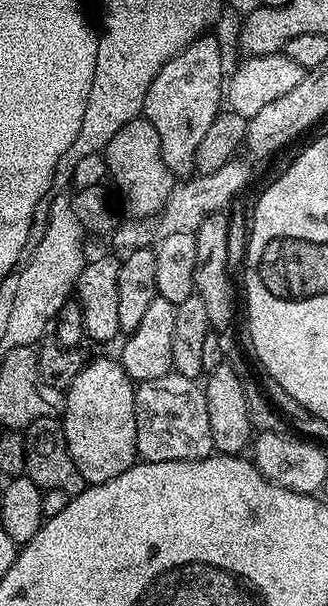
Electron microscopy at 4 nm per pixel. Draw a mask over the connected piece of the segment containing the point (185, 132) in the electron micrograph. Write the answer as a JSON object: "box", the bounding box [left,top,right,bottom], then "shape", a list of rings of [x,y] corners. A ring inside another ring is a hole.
{"box":[144,34,222,178],"shape":[[[206,34],[175,54],[155,74],[155,82],[151,82],[145,95],[144,119],[152,122],[159,133],[161,157],[174,178],[189,178],[197,172],[195,150],[199,150],[200,140],[222,108],[221,48],[213,34]]]}

